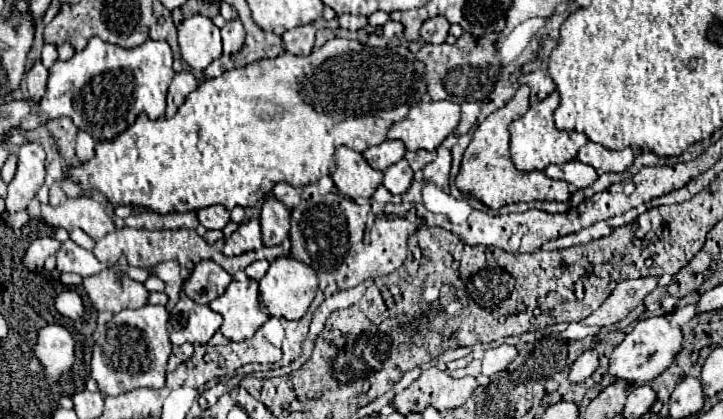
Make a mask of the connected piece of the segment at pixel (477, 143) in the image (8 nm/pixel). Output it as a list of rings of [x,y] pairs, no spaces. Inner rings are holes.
[[[528,85],[518,87],[516,95],[510,99],[510,103],[506,103],[502,109],[494,111],[492,115],[488,115],[478,125],[472,143],[464,151],[460,173],[456,177],[456,187],[462,193],[470,193],[472,197],[482,201],[492,211],[498,211],[500,207],[504,207],[508,203],[518,203],[518,201],[526,201],[526,203],[530,203],[530,201],[560,201],[560,203],[568,203],[570,201],[568,183],[554,181],[554,179],[546,177],[542,171],[520,173],[510,163],[510,151],[508,151],[510,133],[508,133],[508,127],[510,127],[512,121],[516,121],[518,117],[522,117],[528,111],[528,107],[530,107],[528,99],[530,99],[530,87]]]

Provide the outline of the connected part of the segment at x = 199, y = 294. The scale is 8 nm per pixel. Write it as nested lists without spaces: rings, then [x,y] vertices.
[[[202,261],[194,267],[184,291],[192,301],[208,305],[226,291],[230,281],[232,275],[228,271],[218,267],[214,261]]]

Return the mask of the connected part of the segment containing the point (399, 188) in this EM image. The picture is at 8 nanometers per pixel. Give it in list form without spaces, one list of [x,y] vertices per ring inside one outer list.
[[[406,159],[394,163],[392,167],[388,167],[384,171],[384,187],[392,193],[392,195],[402,195],[410,189],[412,185],[412,169],[408,165]]]

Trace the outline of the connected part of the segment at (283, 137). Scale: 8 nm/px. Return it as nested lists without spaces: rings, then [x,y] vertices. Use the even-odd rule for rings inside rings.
[[[334,37],[334,39],[326,41],[320,49],[314,49],[306,57],[282,53],[274,59],[260,59],[260,61],[250,63],[246,67],[226,71],[220,77],[202,81],[198,85],[198,89],[188,95],[186,103],[178,109],[178,113],[172,119],[162,117],[162,119],[150,121],[146,115],[138,115],[136,123],[132,127],[128,127],[122,135],[118,135],[114,141],[98,141],[96,157],[82,163],[80,167],[74,167],[70,179],[74,183],[80,183],[82,187],[92,187],[92,189],[104,193],[112,205],[136,205],[136,207],[146,207],[146,209],[156,211],[156,213],[172,213],[172,211],[186,213],[186,211],[198,211],[202,207],[210,207],[210,205],[218,205],[218,203],[224,205],[228,211],[232,211],[236,205],[238,207],[252,207],[252,205],[256,205],[256,201],[264,199],[272,191],[272,187],[280,181],[286,181],[292,187],[304,187],[304,185],[316,183],[324,175],[332,175],[334,165],[336,165],[335,151],[338,145],[350,143],[350,149],[360,151],[360,153],[366,151],[368,147],[380,145],[386,139],[390,125],[402,121],[408,115],[408,111],[414,105],[418,105],[422,101],[422,97],[426,95],[424,75],[426,75],[424,63],[418,61],[408,47],[402,47],[402,45],[398,45],[398,47],[370,47],[370,45],[354,41],[354,39]]]

